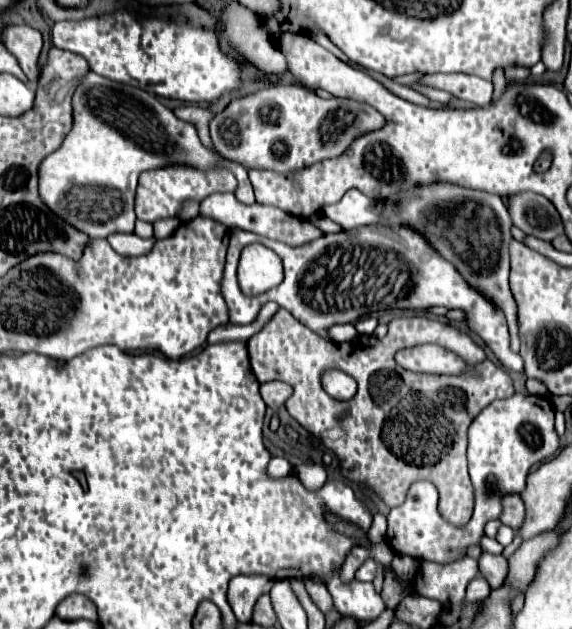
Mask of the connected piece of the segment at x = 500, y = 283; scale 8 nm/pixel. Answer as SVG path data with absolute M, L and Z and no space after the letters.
M437 183L429 187L419 187L415 193L411 193L409 199L401 203L401 207L393 207L389 201L383 205L373 203L361 191L351 189L335 205L325 205L323 213L331 221L339 223L343 229L355 229L377 223L407 223L419 229L445 259L457 265L461 275L473 287L477 287L477 291L481 291L484 297L497 301L503 307L513 351L519 351L521 339L517 327L517 305L511 297L509 287L509 243L513 239L513 221L501 197L493 197L491 193L479 193L473 189L461 189L449 183Z

